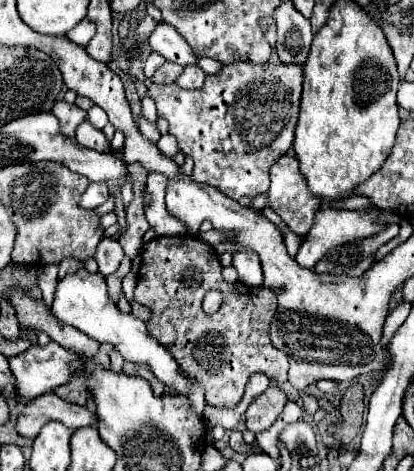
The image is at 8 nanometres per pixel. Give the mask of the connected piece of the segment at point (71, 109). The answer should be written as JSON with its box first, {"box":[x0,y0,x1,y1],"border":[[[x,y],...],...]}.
{"box":[53,102,87,138],"border":[[[57,102],[53,106],[53,114],[57,116],[59,124],[61,124],[61,132],[69,138],[75,136],[75,128],[77,124],[81,124],[87,118],[87,112],[83,112],[79,106],[75,104],[67,104],[67,102]]]}

